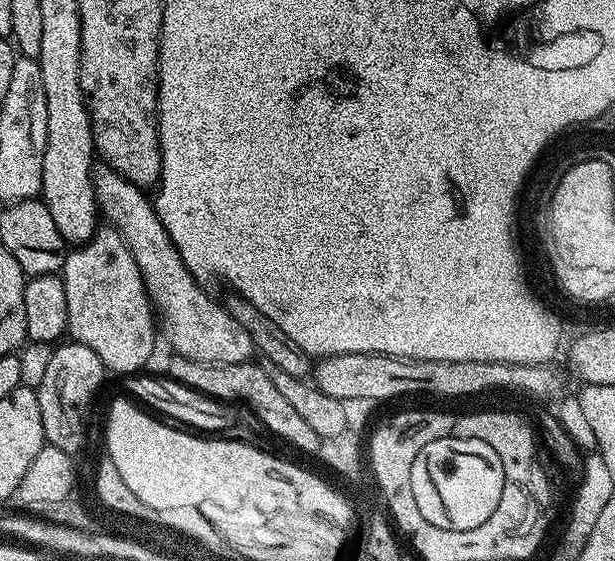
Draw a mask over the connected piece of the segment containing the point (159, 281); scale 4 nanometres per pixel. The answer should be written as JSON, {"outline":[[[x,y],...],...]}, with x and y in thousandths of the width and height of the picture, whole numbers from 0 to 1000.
{"outline":[[[154,291],[146,308],[161,380],[171,398],[198,419],[215,460],[221,463],[231,499],[237,504],[237,520],[260,572],[262,597],[263,592],[270,597],[272,610],[283,619],[281,626],[327,649],[402,647],[416,627],[403,588],[377,567],[367,547],[353,542],[299,474],[239,344],[169,291]]]}

